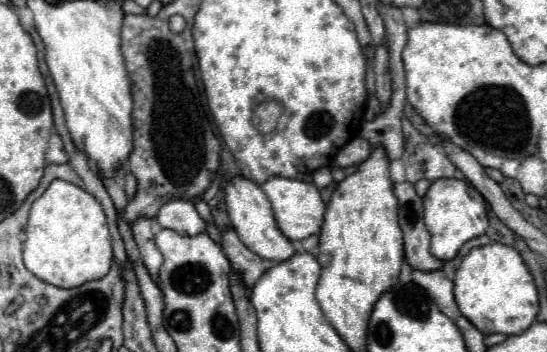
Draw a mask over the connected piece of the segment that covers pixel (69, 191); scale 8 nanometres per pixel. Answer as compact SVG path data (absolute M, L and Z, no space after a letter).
M56 179L50 183L50 187L44 191L40 199L32 203L30 219L22 236L22 254L24 254L24 265L42 281L56 285L56 287L80 287L88 281L102 279L112 265L112 241L110 231L106 227L106 215L102 211L102 205L82 187Z

